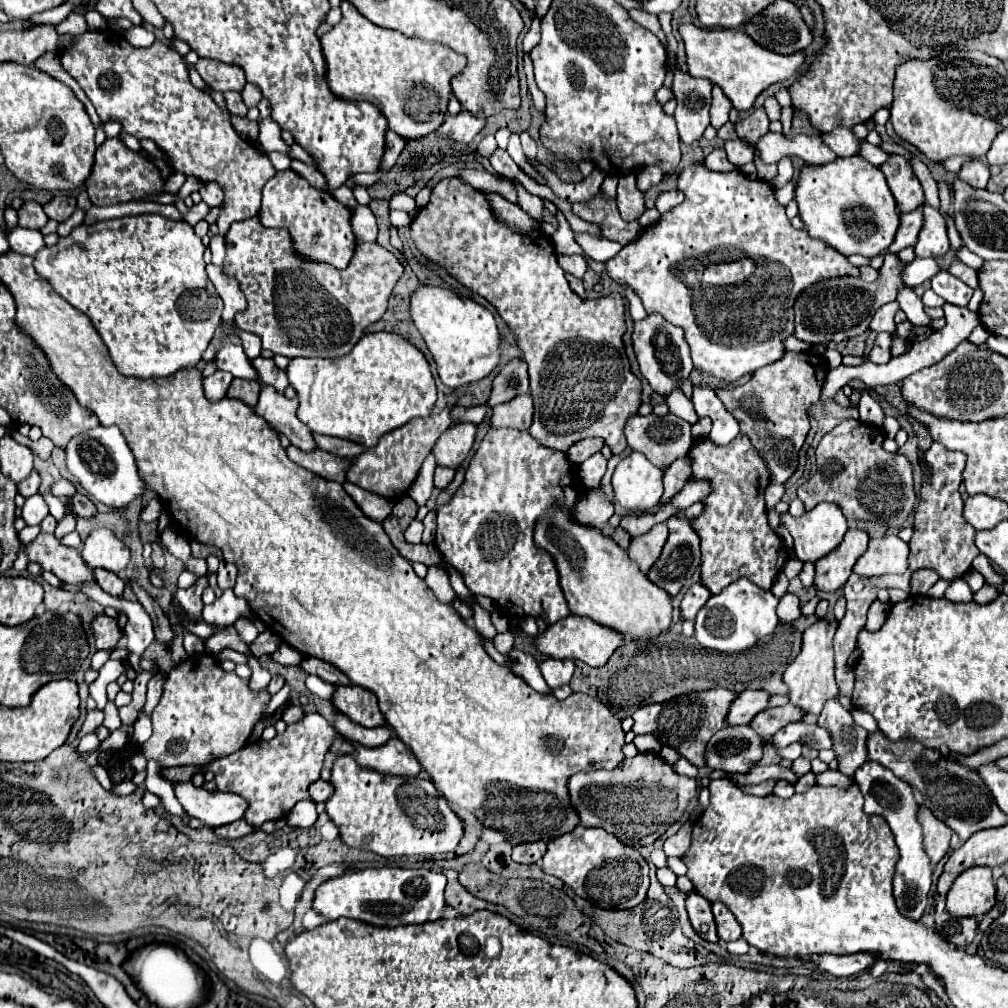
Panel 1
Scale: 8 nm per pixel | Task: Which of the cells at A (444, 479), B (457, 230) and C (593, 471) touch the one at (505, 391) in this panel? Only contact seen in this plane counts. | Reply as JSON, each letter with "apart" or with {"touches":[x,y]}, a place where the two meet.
{"A":"apart","B":{"touches":[528,374]},"C":"apart"}

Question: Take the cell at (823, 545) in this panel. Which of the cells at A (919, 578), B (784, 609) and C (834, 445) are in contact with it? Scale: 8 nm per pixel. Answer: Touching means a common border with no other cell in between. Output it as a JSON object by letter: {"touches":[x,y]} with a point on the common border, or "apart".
{"A":"apart","B":"apart","C":{"touches":[831,502]}}

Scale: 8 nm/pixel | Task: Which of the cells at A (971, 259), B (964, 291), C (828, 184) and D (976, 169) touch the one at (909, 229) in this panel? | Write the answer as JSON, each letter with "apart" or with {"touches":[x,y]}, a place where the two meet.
{"A":"apart","B":"apart","C":{"touches":[895,233]},"D":"apart"}

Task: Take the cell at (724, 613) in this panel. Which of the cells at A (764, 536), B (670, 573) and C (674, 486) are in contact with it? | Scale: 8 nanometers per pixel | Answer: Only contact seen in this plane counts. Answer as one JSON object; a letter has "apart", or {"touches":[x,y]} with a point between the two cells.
{"A":{"touches":[742,578]},"B":"apart","C":"apart"}

